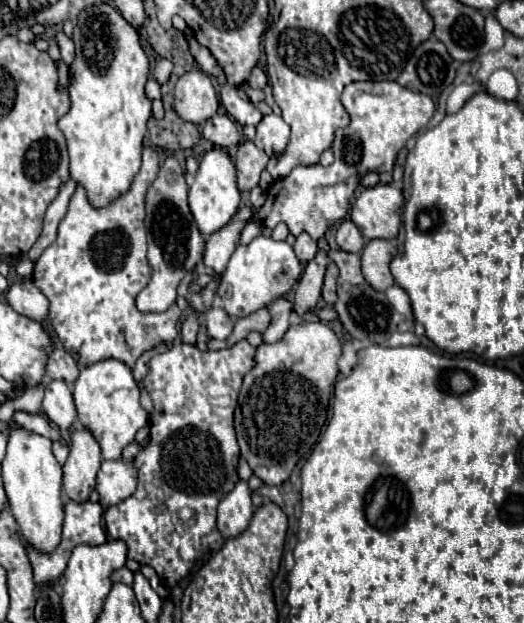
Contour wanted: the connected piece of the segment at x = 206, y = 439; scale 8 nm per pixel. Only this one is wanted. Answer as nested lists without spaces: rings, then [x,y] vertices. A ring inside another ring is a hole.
[[[247,339],[221,351],[199,351],[189,343],[173,343],[167,351],[153,355],[149,363],[149,373],[143,379],[143,385],[153,401],[153,413],[149,415],[149,445],[137,453],[133,463],[137,469],[137,491],[123,503],[109,507],[105,513],[105,525],[113,539],[123,539],[127,543],[127,557],[139,565],[151,565],[167,587],[175,587],[191,573],[197,561],[217,547],[217,505],[239,481],[239,445],[235,439],[234,410],[238,405],[243,377],[253,367],[255,349]],[[181,509],[193,511],[193,527],[191,523],[187,525],[181,521]]]

